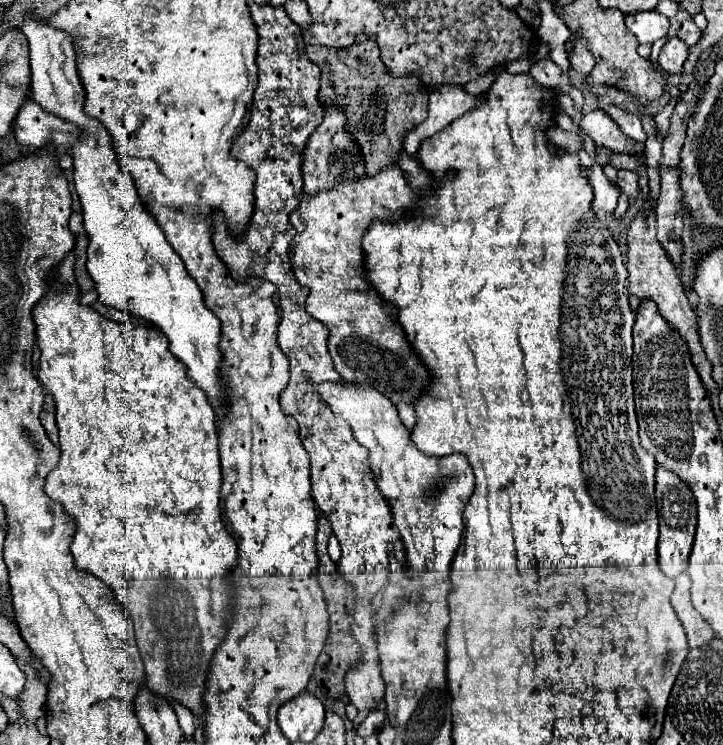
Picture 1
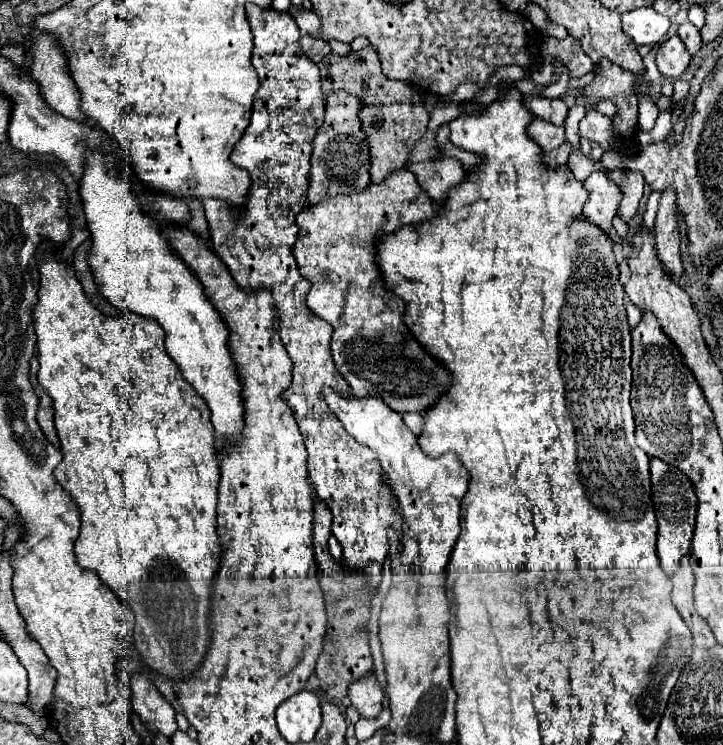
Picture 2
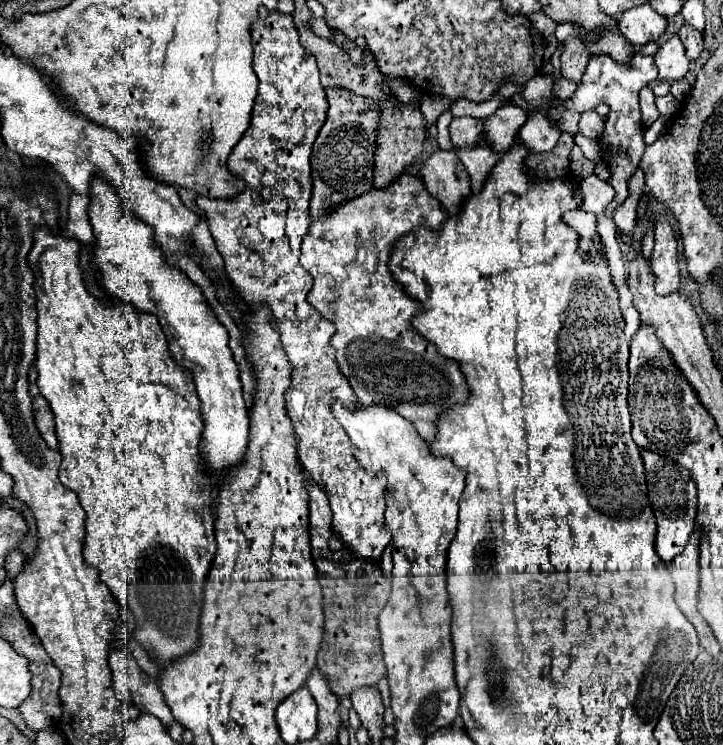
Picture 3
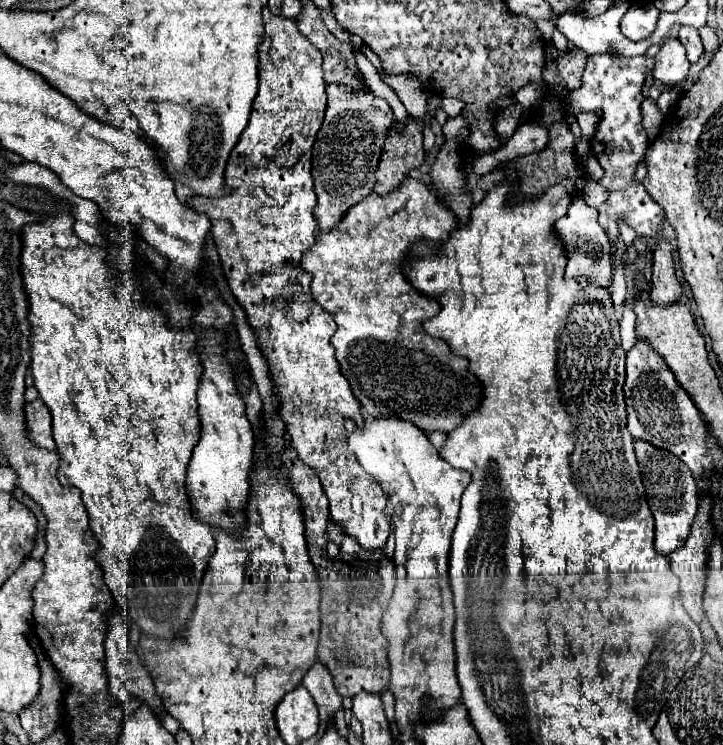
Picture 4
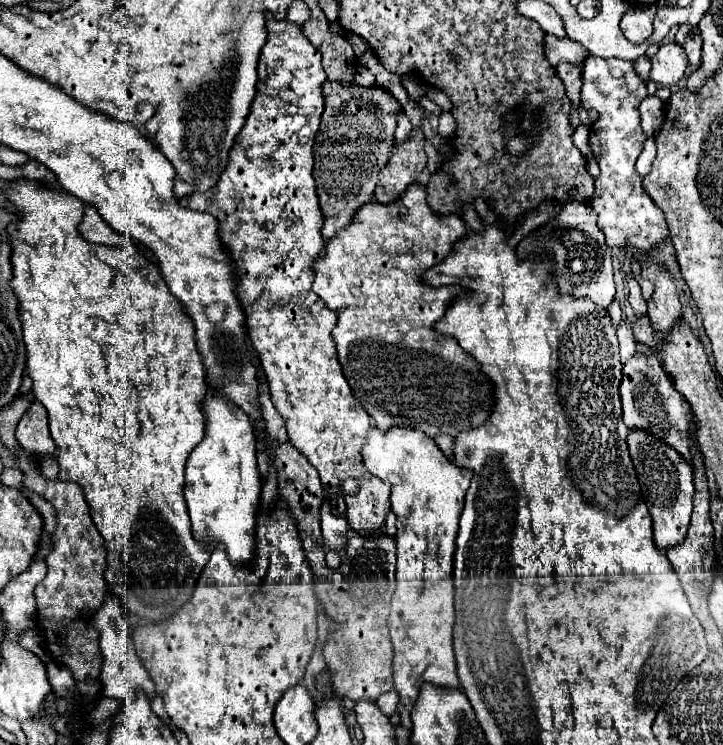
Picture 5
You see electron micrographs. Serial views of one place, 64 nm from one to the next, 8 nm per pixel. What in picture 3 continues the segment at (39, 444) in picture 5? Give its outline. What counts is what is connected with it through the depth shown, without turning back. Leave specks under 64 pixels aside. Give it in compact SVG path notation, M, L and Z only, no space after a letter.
M38 394L34 398L34 420L36 420L36 426L42 434L42 438L46 440L46 444L50 448L58 448L58 440L54 434L54 414L50 410L48 400L42 394Z

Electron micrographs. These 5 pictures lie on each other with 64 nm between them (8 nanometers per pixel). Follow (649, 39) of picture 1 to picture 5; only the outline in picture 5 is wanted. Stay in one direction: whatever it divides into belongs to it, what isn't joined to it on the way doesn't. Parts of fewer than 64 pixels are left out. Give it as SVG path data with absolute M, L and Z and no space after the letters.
M652 4L652 6L632 6L622 16L622 22L620 22L622 34L634 44L644 42L652 34L654 14L656 14L656 4Z

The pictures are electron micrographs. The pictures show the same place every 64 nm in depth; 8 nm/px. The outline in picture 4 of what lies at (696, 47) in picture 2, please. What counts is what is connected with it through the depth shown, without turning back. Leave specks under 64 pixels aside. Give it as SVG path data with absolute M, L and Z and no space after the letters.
M682 26L680 28L680 34L678 34L678 40L684 44L686 52L688 52L688 60L692 64L698 62L698 58L702 56L704 48L702 48L702 40L700 40L700 34L698 34L698 28L690 28L690 26Z

